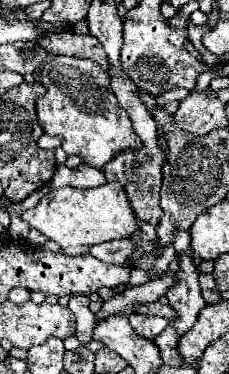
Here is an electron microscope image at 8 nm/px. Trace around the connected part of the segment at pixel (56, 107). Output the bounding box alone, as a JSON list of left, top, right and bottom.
[37,55,141,169]

